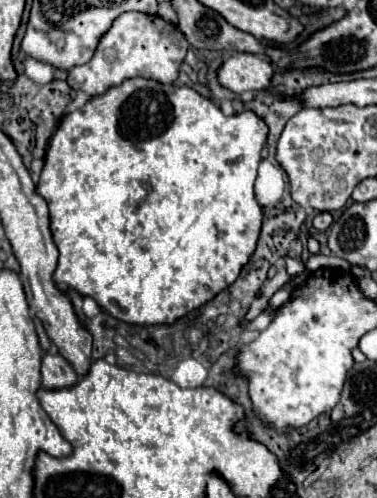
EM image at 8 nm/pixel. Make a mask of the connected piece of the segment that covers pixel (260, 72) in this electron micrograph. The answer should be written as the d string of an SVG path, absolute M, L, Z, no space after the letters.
M235 54L219 68L219 82L231 92L259 92L271 86L273 64L259 54Z

